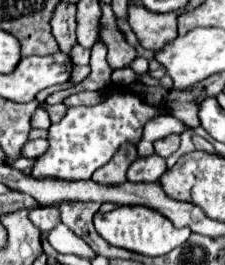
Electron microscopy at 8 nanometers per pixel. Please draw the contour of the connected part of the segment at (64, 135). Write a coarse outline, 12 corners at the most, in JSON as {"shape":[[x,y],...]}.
{"shape":[[129,90],[69,108],[33,178],[89,180],[167,114]]}

